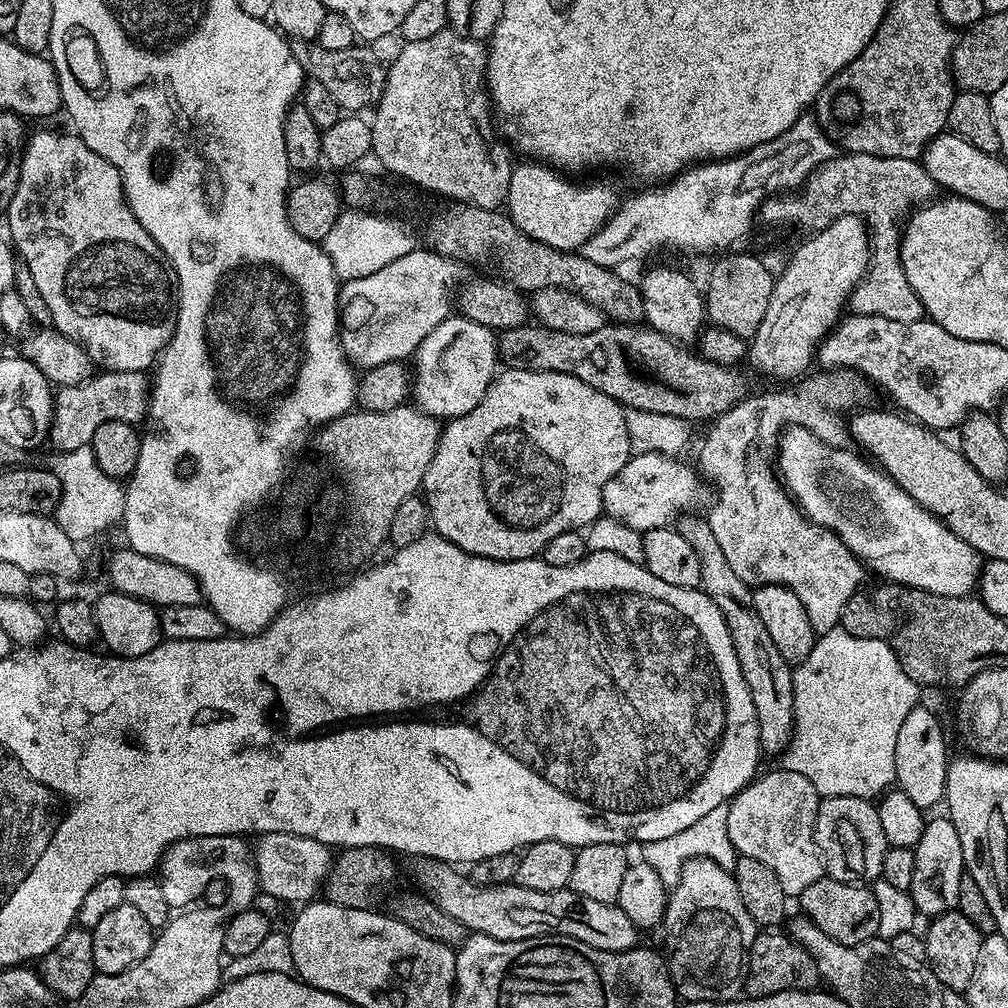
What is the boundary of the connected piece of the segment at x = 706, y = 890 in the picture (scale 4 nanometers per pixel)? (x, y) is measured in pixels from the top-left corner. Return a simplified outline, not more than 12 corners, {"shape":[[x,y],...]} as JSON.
{"shape":[[695,856],[662,921],[681,1001],[735,1000],[756,932],[733,873]]}

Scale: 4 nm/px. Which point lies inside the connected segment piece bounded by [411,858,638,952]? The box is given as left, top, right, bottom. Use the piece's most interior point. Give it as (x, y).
(511, 911)

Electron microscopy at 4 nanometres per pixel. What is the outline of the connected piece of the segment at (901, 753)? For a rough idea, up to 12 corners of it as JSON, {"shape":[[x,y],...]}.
{"shape":[[917,706],[894,745],[899,791],[921,810],[945,799],[950,753]]}

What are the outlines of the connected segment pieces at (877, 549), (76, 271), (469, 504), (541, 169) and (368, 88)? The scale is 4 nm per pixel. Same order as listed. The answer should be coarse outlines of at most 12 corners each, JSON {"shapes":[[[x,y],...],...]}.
{"shapes":[[[795,426],[778,476],[885,581],[968,596],[982,557],[884,471]],[[31,133],[6,209],[51,327],[147,373],[174,276],[118,169]],[[504,368],[443,425],[435,535],[531,560],[633,455],[582,378]],[[543,162],[510,174],[506,214],[576,252],[618,207],[608,184]],[[292,40],[307,77],[341,109],[375,105],[387,69],[364,44]]]}

